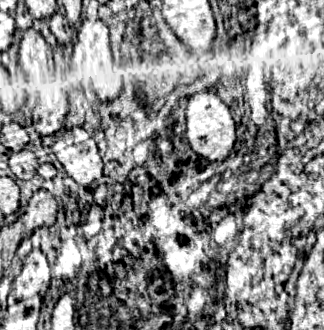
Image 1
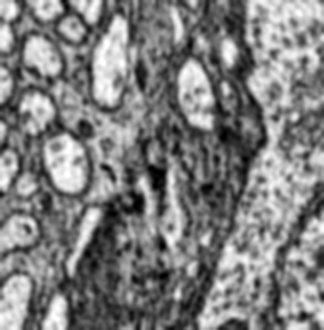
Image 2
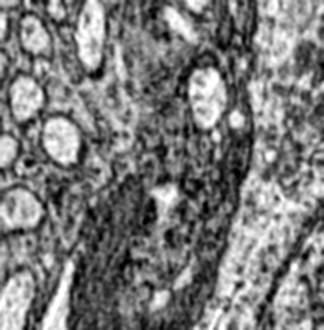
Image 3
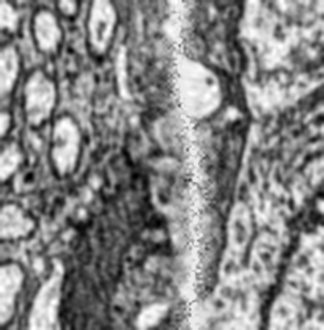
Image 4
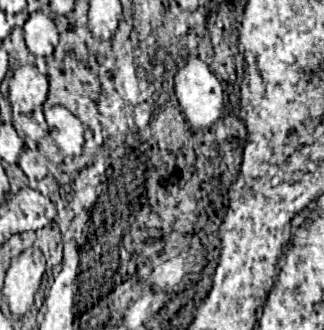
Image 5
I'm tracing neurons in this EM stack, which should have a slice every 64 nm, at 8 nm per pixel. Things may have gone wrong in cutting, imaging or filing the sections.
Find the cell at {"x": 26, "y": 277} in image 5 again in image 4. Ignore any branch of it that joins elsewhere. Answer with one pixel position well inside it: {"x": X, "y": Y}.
{"x": 4, "y": 287}

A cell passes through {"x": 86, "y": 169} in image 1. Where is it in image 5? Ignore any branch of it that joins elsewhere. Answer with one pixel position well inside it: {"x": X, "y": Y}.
{"x": 66, "y": 131}

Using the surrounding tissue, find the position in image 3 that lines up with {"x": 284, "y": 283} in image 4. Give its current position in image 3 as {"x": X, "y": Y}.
{"x": 277, "y": 290}

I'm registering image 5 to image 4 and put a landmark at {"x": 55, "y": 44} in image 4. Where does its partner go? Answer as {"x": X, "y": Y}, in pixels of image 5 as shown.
{"x": 49, "y": 47}

